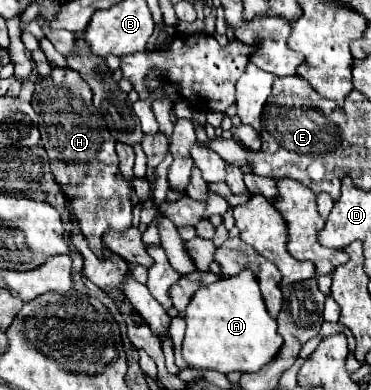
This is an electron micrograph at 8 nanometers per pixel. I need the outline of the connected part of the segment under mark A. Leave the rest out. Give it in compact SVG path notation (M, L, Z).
M252 271L222 277L212 285L200 287L192 295L184 319L188 327L182 357L192 367L214 369L220 373L260 371L282 347L282 337L276 333L276 321L264 307L258 281Z

